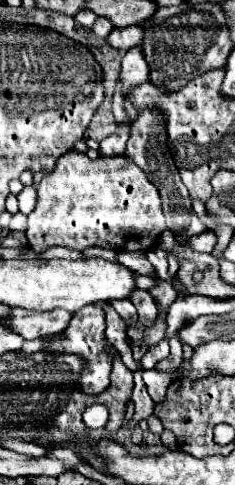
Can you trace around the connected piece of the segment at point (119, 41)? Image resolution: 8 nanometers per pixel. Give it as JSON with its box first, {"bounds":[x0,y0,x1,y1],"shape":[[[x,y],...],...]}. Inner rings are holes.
{"bounds":[106,26,142,50],"shape":[[[140,26],[114,28],[106,40],[108,40],[114,48],[130,50],[130,48],[134,48],[134,46],[140,46],[140,44],[142,44],[142,28],[140,28]]]}

